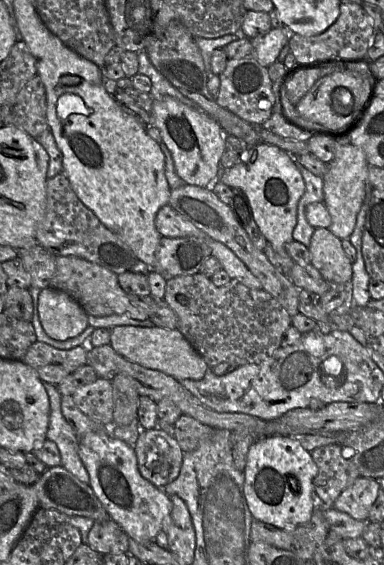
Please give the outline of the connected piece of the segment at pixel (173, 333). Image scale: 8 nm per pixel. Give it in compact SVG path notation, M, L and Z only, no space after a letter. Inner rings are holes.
M114 326L110 329L110 345L125 359L148 369L166 373L177 380L200 380L209 368L202 356L177 328Z

